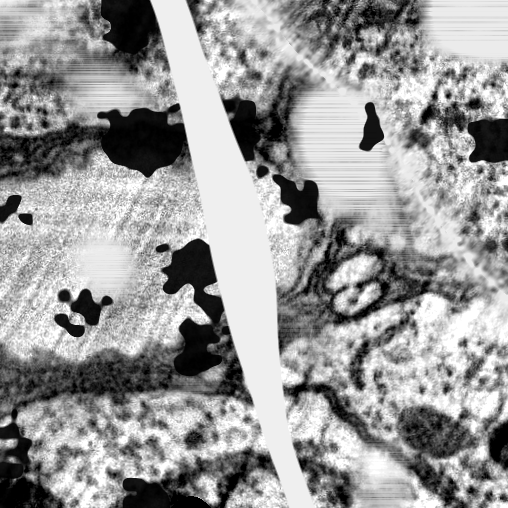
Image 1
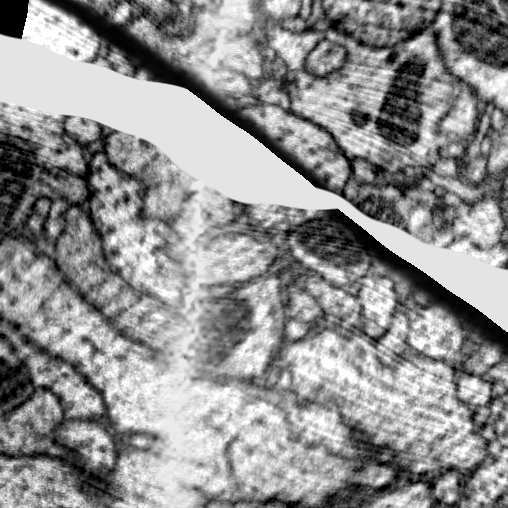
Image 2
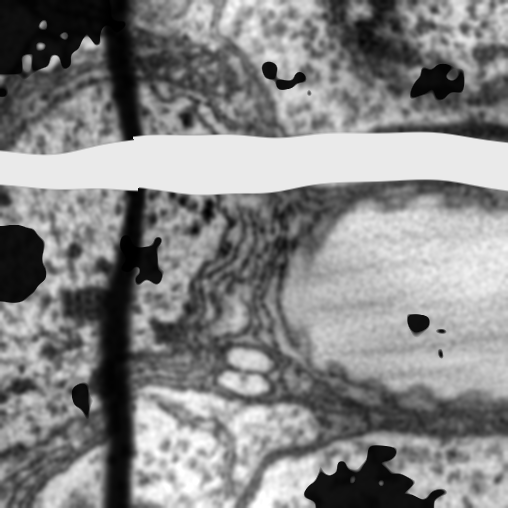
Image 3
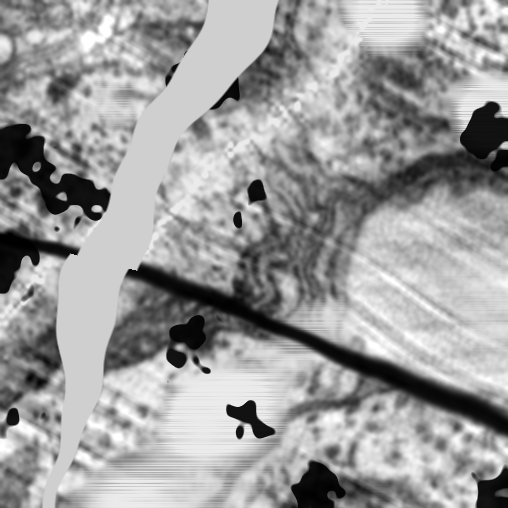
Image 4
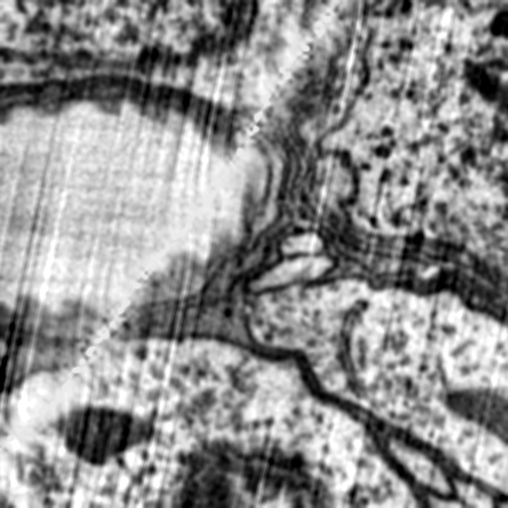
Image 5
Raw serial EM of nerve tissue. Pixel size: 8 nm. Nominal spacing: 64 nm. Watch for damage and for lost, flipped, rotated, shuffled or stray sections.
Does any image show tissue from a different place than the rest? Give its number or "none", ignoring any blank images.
2

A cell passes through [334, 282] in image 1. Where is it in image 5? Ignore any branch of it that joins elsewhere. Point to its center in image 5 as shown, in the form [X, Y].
[305, 243]

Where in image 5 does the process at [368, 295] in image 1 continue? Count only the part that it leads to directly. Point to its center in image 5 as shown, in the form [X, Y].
[304, 269]

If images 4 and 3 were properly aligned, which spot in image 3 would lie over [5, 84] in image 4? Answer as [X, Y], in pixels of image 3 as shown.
[56, 92]

